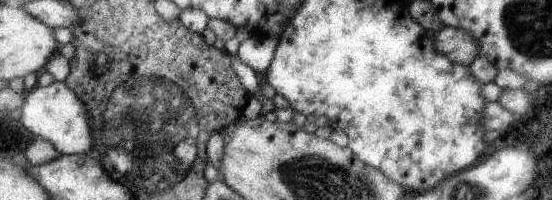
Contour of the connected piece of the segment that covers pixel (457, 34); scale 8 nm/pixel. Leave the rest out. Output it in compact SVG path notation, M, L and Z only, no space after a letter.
M447 26L435 32L435 47L455 65L469 66L479 53L479 43L471 33Z

